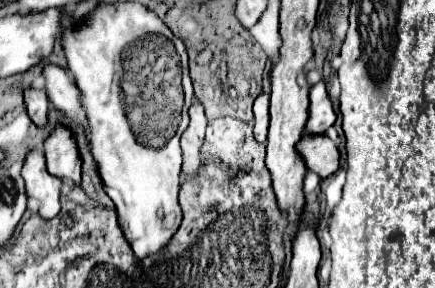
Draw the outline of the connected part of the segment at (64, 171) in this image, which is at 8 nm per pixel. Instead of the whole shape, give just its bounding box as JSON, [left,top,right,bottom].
[45,123,81,185]

